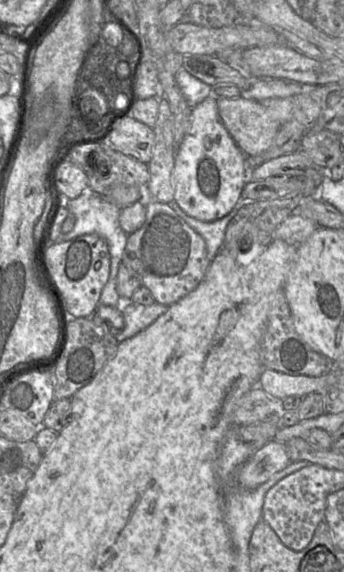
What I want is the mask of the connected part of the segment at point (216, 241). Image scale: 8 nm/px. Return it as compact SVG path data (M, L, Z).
M240 195L240 199L227 215L210 222L200 221L196 218L186 215L174 200L169 202L169 205L189 226L191 226L204 239L207 249L207 257L211 262L222 248L227 225L236 215L238 210L243 205L245 205L245 200L242 199Z

